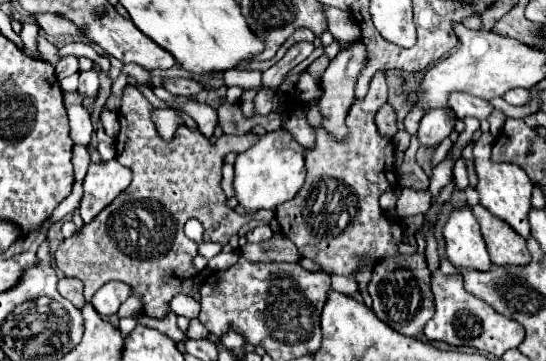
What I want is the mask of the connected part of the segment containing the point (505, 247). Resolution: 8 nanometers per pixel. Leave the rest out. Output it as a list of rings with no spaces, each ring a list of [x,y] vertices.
[[[480,204],[472,208],[482,236],[486,240],[490,258],[496,266],[526,266],[530,264],[530,252],[526,248],[526,240],[518,236],[504,220],[498,220]]]

